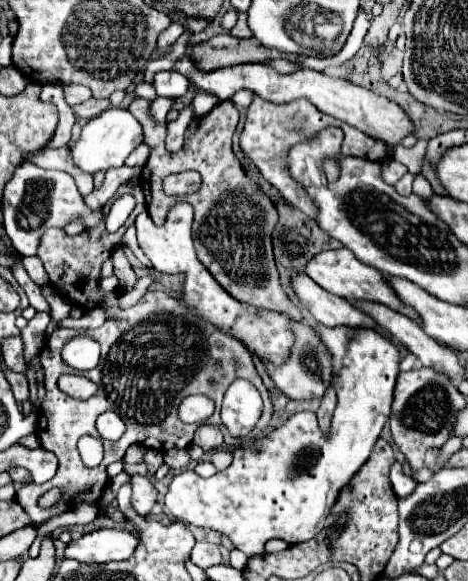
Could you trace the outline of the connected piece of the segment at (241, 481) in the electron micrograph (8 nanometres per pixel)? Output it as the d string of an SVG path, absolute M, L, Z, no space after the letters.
M316 323L314 331L318 339L324 343L324 347L328 349L328 353L332 355L332 387L336 387L338 405L332 419L330 437L326 439L318 425L298 425L298 423L316 423L316 413L310 411L296 413L282 427L278 427L280 431L274 429L270 435L262 439L256 439L244 447L236 447L234 459L228 469L218 471L208 479L196 475L192 469L178 473L172 479L170 489L164 497L170 515L196 527L220 531L234 543L236 549L244 551L248 557L264 553L264 543L274 537L286 543L302 543L312 539L324 527L324 519L328 517L332 505L336 503L340 489L346 483L350 483L354 473L370 457L374 443L380 437L380 431L390 417L396 377L400 373L398 365L402 361L400 347L388 343L388 339L384 339L378 331L364 331L362 327L360 331L352 331L352 327L324 327Z

